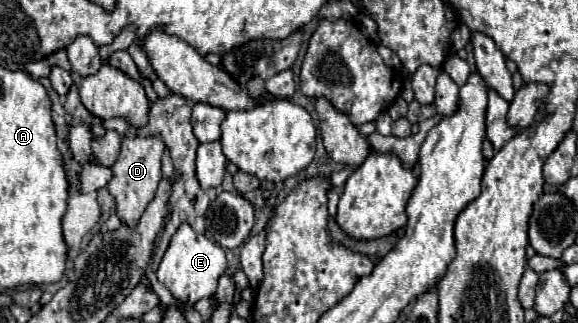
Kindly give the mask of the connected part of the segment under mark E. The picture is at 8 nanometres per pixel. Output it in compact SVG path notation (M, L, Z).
M183 223L177 233L173 235L169 249L159 263L157 269L157 279L171 291L171 295L181 301L181 303L197 303L203 297L213 297L217 279L225 273L227 269L227 259L223 247L219 243L207 239L205 235L199 235L191 229L189 223Z

